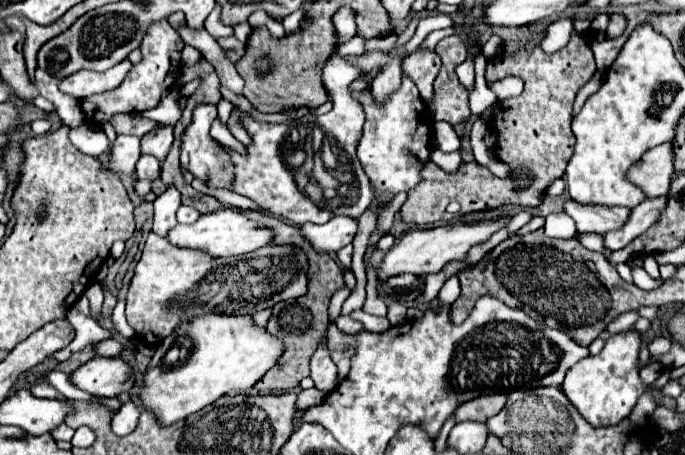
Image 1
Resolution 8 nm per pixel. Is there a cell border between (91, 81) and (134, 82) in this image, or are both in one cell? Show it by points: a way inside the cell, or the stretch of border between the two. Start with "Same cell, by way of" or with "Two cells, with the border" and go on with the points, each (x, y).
Two cells, with the border (79, 101), (88, 96), (101, 94), (102, 92), (108, 92), (108, 90), (117, 88), (134, 65)

